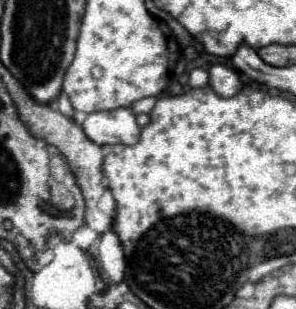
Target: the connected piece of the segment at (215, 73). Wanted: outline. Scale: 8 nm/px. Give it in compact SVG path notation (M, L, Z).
M213 65L209 69L209 85L221 97L233 97L243 87L235 69L231 69L227 65Z

